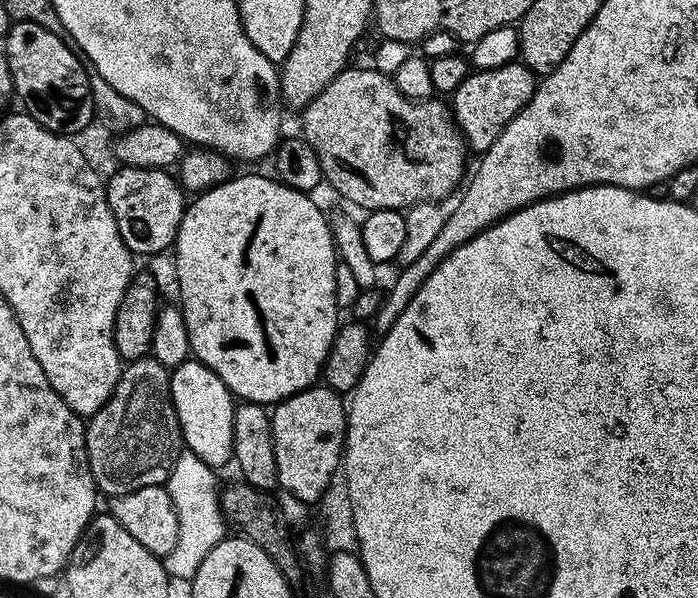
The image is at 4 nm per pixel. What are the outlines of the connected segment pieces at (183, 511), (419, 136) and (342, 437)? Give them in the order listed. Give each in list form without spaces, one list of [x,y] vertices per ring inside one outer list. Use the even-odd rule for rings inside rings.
[[[191,455],[188,460],[184,459],[177,459],[166,485],[178,514],[179,534],[174,550],[163,557],[163,562],[171,579],[188,582],[197,573],[203,558],[206,558],[220,540],[225,539],[228,526],[222,514],[217,473],[196,456]]]
[[[349,66],[301,111],[301,133],[318,156],[324,180],[336,188],[343,201],[348,200],[364,212],[378,209],[403,211],[416,204],[442,202],[463,181],[468,147],[449,105],[438,101],[436,98],[408,100],[400,93],[391,75],[378,68]]]
[[[313,386],[281,400],[270,415],[279,487],[305,506],[315,505],[342,468],[344,441],[348,438],[345,397],[330,387]]]

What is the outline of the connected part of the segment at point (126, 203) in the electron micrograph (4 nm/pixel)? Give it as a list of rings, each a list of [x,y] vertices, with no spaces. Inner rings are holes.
[[[120,166],[112,177],[107,177],[106,187],[108,205],[114,214],[114,222],[118,222],[118,234],[122,234],[122,242],[126,242],[133,254],[156,256],[175,245],[184,217],[186,193],[171,171]]]

